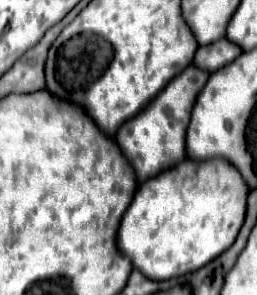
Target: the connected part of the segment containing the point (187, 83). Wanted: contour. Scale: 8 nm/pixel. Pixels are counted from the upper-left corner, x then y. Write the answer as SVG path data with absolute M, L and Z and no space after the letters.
M191 64L179 76L175 76L157 94L157 98L153 98L145 106L143 112L127 120L117 130L115 140L121 146L125 158L135 168L139 182L145 182L147 178L163 170L169 170L187 158L185 156L185 128L189 126L189 112L193 110L193 100L197 100L197 92L201 92L201 88L205 86L205 80L209 80L209 72L201 68L193 68Z

